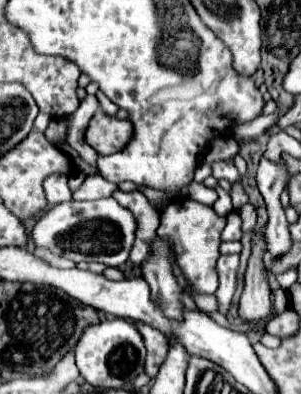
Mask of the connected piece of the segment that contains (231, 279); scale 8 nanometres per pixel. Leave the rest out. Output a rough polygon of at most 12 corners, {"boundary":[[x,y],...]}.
{"boundary":[[239,254],[217,262],[217,312],[227,314],[239,266]]}

